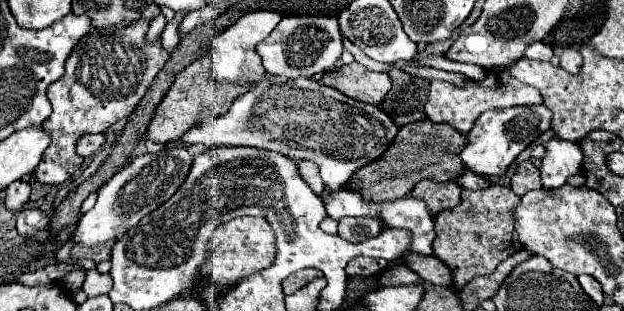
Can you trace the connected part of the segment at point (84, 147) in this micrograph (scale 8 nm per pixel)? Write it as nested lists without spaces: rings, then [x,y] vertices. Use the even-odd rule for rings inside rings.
[[[100,133],[100,135],[86,135],[86,137],[82,137],[80,141],[78,141],[78,145],[76,145],[76,151],[78,151],[78,155],[82,155],[82,157],[90,157],[94,151],[98,151],[100,147],[104,145],[104,135]]]

